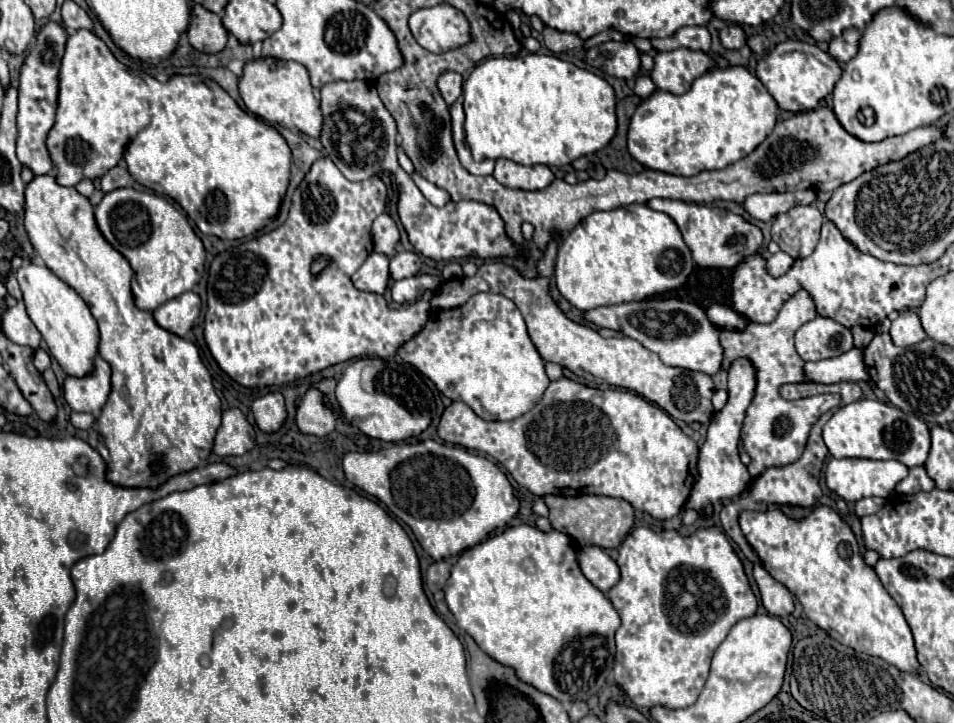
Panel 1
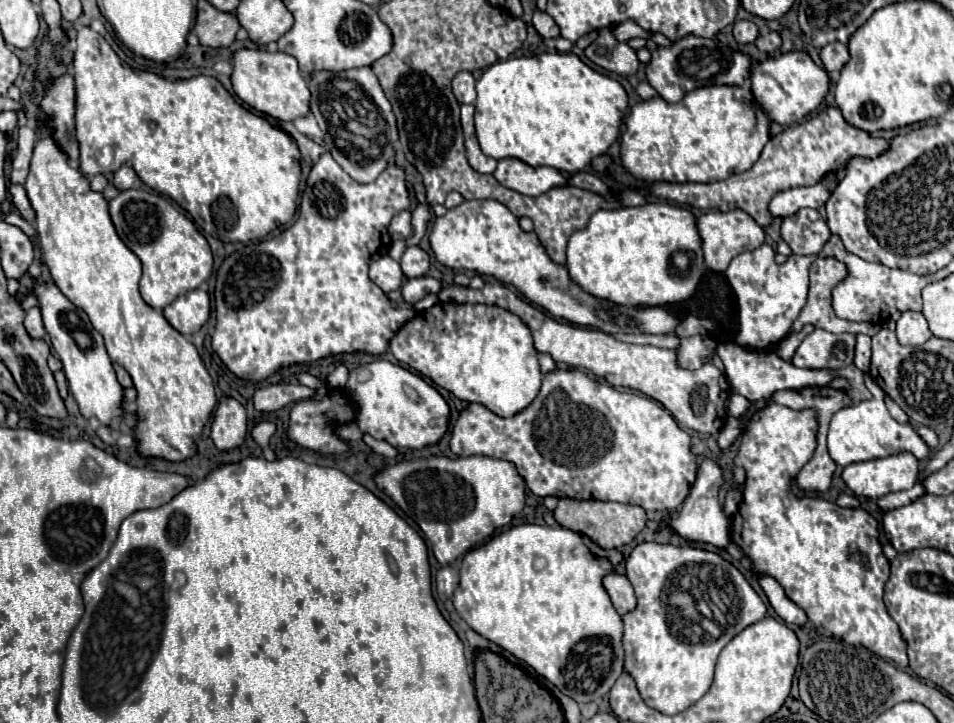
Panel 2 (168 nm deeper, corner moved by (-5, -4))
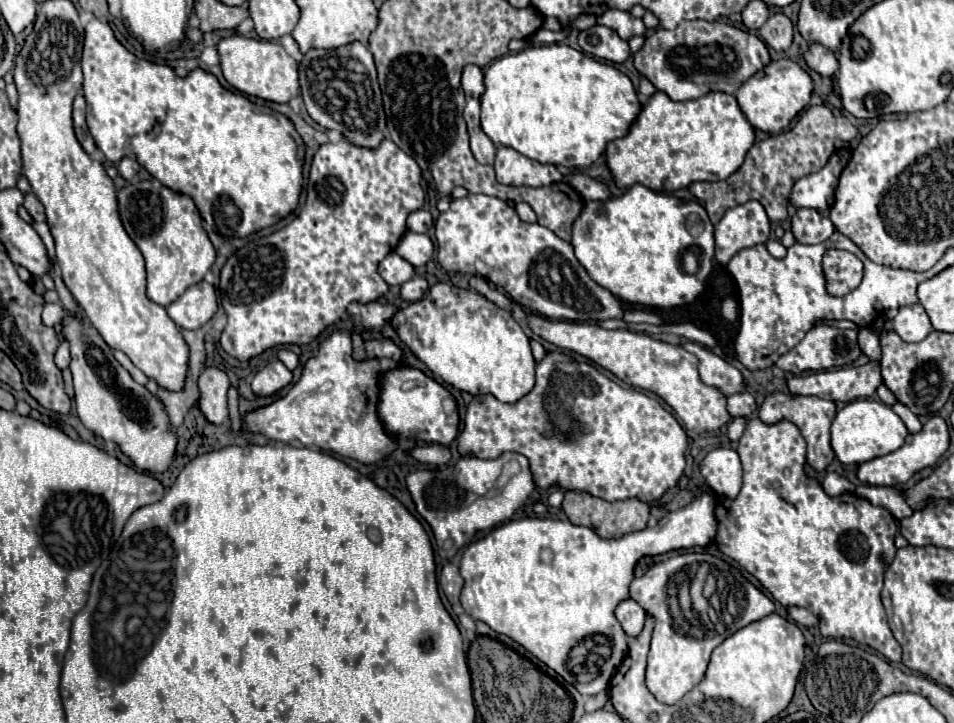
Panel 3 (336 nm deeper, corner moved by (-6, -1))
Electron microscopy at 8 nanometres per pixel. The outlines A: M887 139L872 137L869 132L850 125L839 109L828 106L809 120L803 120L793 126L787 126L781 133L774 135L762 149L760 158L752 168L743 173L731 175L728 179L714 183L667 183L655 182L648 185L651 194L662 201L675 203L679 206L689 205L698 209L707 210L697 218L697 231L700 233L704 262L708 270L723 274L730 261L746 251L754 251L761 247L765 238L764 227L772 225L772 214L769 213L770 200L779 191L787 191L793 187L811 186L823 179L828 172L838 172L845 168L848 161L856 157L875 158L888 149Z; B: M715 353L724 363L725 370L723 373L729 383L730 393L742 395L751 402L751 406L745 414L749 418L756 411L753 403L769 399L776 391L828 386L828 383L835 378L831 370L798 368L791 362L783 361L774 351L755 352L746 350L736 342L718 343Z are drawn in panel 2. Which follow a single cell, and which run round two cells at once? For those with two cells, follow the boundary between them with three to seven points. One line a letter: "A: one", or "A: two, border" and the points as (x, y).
A: two, border (708, 211), (711, 209), (724, 211), (739, 208), (745, 210), (763, 227)
B: one

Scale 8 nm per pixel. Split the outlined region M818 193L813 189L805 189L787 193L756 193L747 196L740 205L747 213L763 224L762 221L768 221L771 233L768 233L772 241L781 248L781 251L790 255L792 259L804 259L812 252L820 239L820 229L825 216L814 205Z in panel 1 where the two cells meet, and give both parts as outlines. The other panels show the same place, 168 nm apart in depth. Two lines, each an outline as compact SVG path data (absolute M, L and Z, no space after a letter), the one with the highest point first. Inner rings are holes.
M805 189L787 193L756 193L747 196L740 205L747 213L763 224L762 221L773 222L781 213L797 205L810 205L816 201L818 193L813 189Z
M797 205L774 218L768 235L792 259L804 259L815 251L824 220L816 205Z

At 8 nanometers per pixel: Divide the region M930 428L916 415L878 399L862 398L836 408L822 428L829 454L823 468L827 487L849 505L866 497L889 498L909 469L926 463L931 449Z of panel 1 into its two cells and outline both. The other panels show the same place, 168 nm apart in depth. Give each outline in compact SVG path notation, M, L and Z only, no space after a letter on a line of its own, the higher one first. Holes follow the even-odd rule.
M862 398L836 408L822 428L822 436L829 456L835 459L895 460L912 469L924 466L930 454L930 428L931 425L916 415L903 412L889 402Z
M829 456L824 464L823 472L825 473L826 485L835 493L835 497L844 499L850 505L866 497L889 498L895 493L894 489L897 483L909 474L909 468L895 460L835 459Z

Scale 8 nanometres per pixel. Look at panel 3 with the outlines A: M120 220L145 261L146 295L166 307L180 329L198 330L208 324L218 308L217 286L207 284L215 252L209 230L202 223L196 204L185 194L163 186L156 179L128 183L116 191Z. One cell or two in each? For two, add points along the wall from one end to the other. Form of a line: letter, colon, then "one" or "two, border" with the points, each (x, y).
A: two, border (206, 278), (190, 285), (166, 307)

